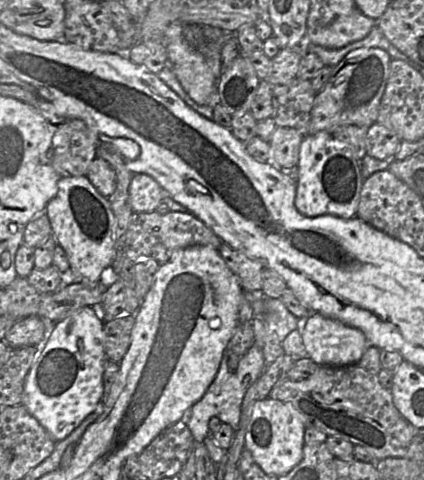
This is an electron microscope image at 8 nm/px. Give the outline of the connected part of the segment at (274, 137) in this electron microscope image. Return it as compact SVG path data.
M276 126L268 140L269 163L277 168L296 166L303 138L304 135L293 128Z

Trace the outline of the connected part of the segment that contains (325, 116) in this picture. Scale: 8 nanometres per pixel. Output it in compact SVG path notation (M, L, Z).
M359 48L349 52L333 68L325 87L317 93L308 134L321 131L331 134L336 128L346 125L369 128L376 123L380 102L390 75L391 60L390 55L381 48Z

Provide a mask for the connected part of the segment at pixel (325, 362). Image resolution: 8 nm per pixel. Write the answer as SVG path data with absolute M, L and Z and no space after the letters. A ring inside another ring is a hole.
M318 312L306 321L302 330L302 341L310 359L318 366L330 367L357 365L367 346L371 345L361 330Z

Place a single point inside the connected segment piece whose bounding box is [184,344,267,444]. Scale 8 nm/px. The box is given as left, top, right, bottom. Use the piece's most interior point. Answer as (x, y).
(223, 399)

